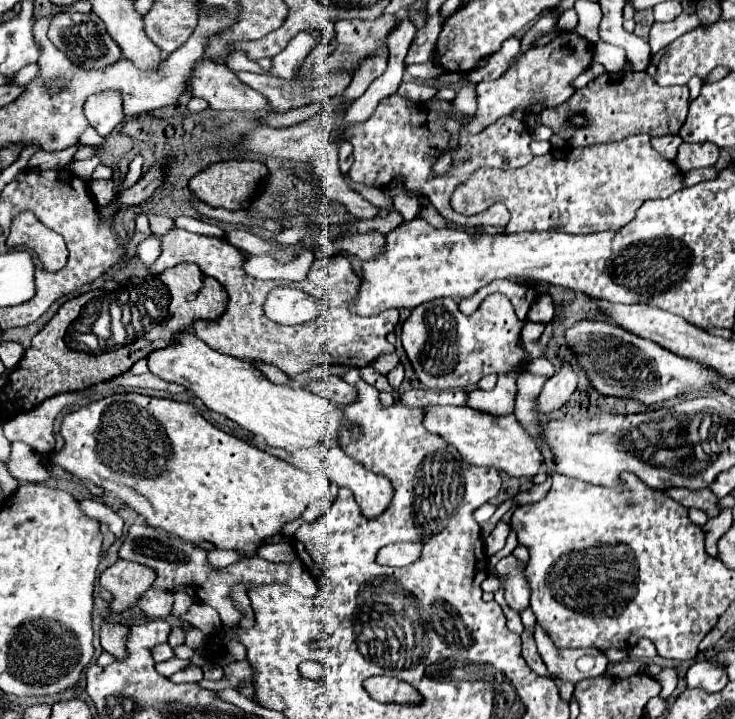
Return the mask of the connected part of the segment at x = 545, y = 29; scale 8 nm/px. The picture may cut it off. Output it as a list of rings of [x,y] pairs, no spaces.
[[[558,6],[550,10],[547,14],[540,17],[539,20],[537,20],[537,22],[522,37],[521,51],[516,59],[530,49],[529,47],[535,41],[535,39],[538,39],[554,30],[556,26],[554,24],[557,24],[558,22],[556,17],[557,14],[555,12],[555,9],[557,7]]]

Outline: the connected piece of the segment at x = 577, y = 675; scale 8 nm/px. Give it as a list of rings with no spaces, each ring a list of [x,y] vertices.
[[[538,625],[534,639],[548,671],[558,681],[578,683],[588,677],[598,677],[606,671],[608,661],[598,649],[556,649]]]

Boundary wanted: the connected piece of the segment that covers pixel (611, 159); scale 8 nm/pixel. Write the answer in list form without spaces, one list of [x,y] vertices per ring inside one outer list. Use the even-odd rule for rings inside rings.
[[[634,135],[634,137],[628,137],[626,141],[618,141],[618,143],[606,143],[606,145],[592,145],[592,147],[564,147],[564,149],[552,149],[548,151],[546,155],[542,157],[534,157],[528,165],[520,167],[520,169],[508,169],[508,171],[502,171],[502,169],[480,169],[476,171],[468,181],[460,183],[458,189],[454,191],[452,195],[452,209],[462,213],[462,215],[474,215],[474,213],[480,213],[486,209],[486,205],[492,205],[492,203],[502,203],[506,205],[506,209],[510,211],[510,221],[508,225],[504,227],[504,233],[522,233],[522,231],[550,231],[550,229],[562,229],[562,233],[594,233],[594,231],[610,231],[610,229],[620,229],[624,227],[628,221],[634,219],[634,213],[636,209],[648,201],[648,199],[658,199],[658,197],[670,197],[672,193],[676,193],[678,189],[682,189],[682,173],[680,169],[676,167],[674,161],[666,161],[662,159],[658,153],[654,153],[654,149],[650,147],[650,137],[648,135]]]

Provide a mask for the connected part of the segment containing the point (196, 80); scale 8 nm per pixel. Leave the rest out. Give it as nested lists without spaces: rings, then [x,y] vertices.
[[[206,61],[194,65],[194,71],[186,85],[186,93],[208,101],[210,109],[216,111],[236,109],[236,111],[256,113],[264,109],[268,103],[258,91],[240,83],[238,77],[234,77],[234,73],[226,65],[216,65]]]

